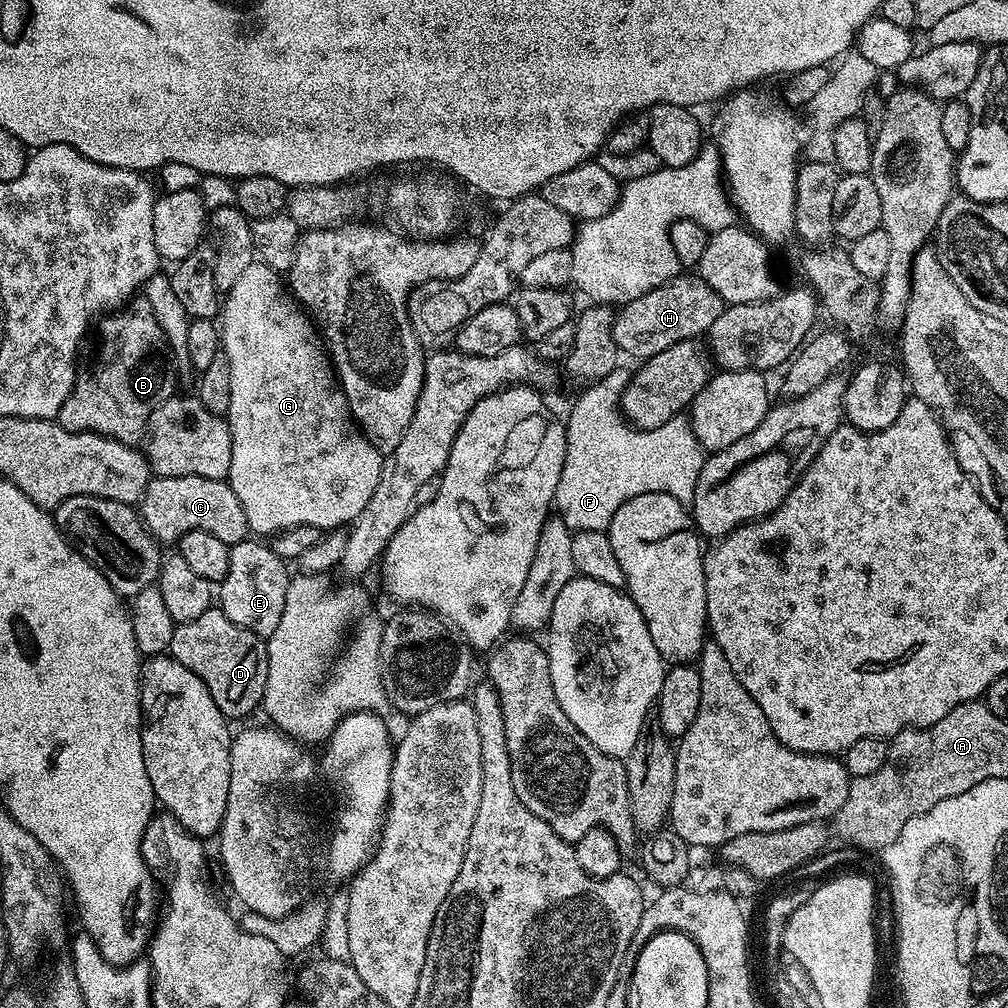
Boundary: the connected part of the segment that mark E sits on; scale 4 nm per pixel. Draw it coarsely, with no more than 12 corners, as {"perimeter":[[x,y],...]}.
{"perimeter":[[267,543],[231,545],[218,607],[267,638],[282,622],[289,565]]}

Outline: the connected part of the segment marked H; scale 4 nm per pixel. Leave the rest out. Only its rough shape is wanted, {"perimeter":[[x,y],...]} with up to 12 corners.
{"perimeter":[[681,274],[613,315],[614,342],[643,362],[703,337],[725,307]]}

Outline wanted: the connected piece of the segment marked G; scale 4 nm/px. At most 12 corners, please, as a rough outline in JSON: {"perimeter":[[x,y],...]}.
{"perimeter":[[262,262],[223,297],[227,481],[260,538],[343,529],[385,457]]}

